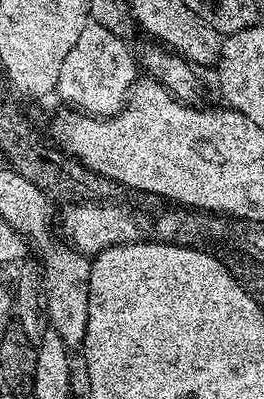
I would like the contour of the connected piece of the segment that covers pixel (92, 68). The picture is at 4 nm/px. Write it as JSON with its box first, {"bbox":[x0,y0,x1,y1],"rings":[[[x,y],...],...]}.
{"bbox":[56,24,139,116],"rings":[[[86,24],[83,34],[75,41],[75,46],[67,50],[63,66],[59,66],[56,95],[66,100],[70,109],[82,114],[96,116],[113,116],[125,107],[129,89],[139,79],[139,64],[129,53],[129,48],[122,37],[106,28],[104,24]]]}

